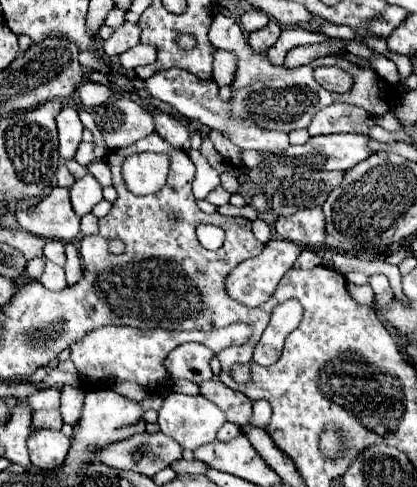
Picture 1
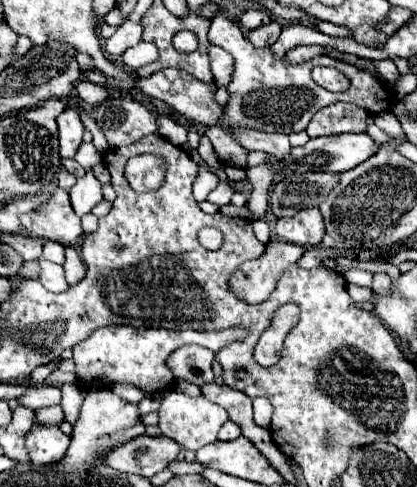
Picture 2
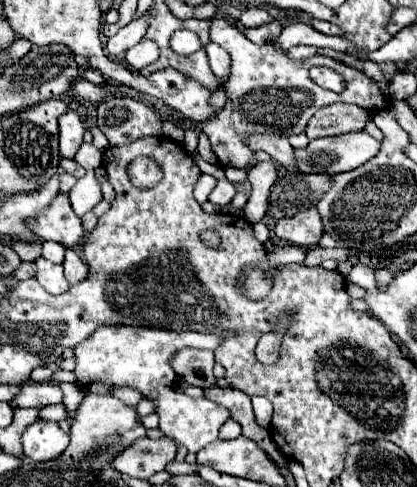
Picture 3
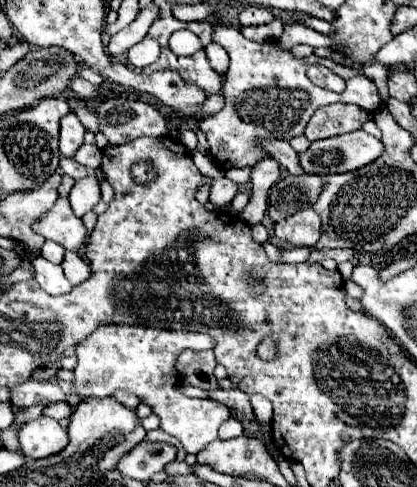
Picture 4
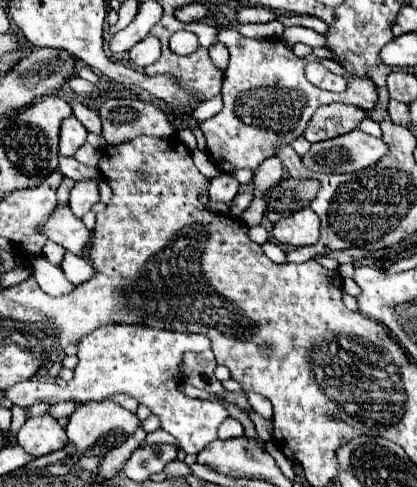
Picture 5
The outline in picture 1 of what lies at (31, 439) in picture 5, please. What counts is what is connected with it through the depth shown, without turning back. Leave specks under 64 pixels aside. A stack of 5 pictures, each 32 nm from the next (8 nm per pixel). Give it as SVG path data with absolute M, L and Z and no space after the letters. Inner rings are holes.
M34 430L28 438L28 450L36 468L58 470L70 450L70 438L60 430Z

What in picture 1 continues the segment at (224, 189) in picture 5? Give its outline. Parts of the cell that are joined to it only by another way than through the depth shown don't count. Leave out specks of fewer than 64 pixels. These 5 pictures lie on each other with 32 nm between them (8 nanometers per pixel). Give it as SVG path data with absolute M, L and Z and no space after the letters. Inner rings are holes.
M218 186L218 188L214 188L208 196L206 196L206 202L210 202L210 204L214 204L214 206L220 206L220 204L228 204L228 200L230 200L230 194L222 188L222 186Z

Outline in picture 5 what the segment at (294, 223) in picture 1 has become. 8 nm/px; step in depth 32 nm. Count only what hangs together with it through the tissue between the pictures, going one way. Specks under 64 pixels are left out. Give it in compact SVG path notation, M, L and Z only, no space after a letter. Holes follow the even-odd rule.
M304 208L294 212L292 216L282 218L274 224L274 238L284 246L310 246L318 242L320 230L320 218L312 208Z

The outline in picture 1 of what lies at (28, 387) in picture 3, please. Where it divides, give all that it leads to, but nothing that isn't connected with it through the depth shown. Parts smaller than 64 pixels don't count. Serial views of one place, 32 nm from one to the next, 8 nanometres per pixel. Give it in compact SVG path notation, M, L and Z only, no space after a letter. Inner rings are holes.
M50 388L50 390L38 390L36 394L28 396L28 404L32 406L32 410L50 410L50 408L59 408L60 406L60 390Z

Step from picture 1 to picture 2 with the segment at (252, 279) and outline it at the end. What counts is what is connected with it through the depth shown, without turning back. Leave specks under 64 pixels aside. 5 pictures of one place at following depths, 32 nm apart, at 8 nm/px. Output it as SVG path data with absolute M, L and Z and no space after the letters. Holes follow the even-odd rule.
M268 242L260 258L244 262L228 280L236 298L246 304L260 304L268 300L282 272L300 260L302 248L286 242Z

